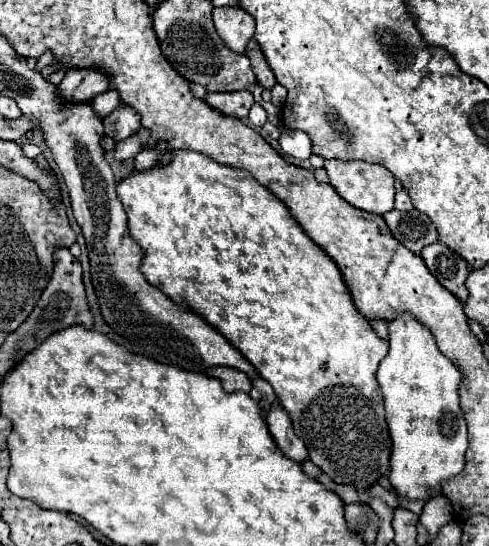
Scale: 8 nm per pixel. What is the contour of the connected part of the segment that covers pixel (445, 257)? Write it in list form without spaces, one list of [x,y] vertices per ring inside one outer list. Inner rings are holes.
[[[434,243],[434,245],[428,245],[422,249],[420,253],[422,261],[426,263],[428,271],[452,293],[456,295],[462,303],[466,301],[468,297],[468,289],[464,285],[470,269],[468,269],[468,263],[458,255],[454,253],[452,249],[448,249],[446,245],[442,243]]]

